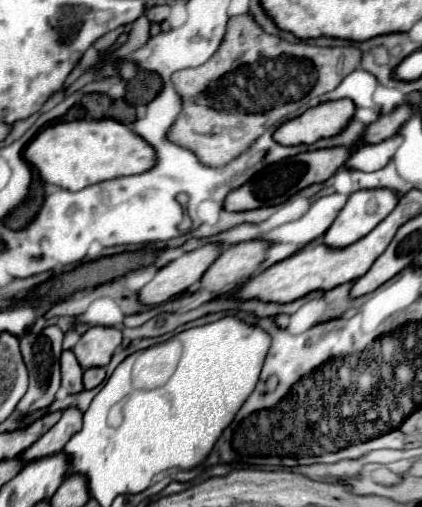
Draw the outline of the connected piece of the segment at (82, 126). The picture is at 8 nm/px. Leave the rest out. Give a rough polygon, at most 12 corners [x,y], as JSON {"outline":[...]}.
{"outline":[[114,119],[51,123],[24,157],[68,191],[156,165]]}

